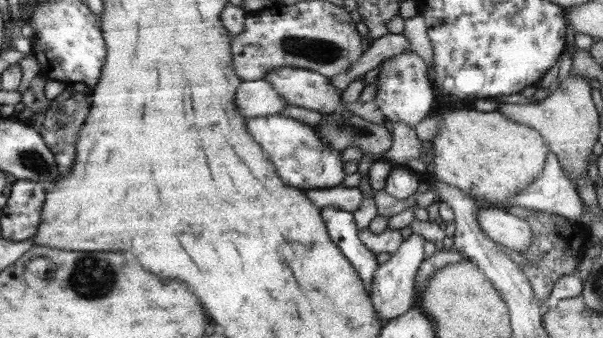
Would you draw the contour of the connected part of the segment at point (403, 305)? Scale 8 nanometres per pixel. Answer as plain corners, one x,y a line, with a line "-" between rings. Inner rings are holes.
418,232
412,233
408,238
402,239
402,244
390,256
389,260
378,266
374,272
374,280
370,284
370,298
373,302
375,312
383,321
395,320
416,306
415,304
415,281
425,259
423,245
425,237

